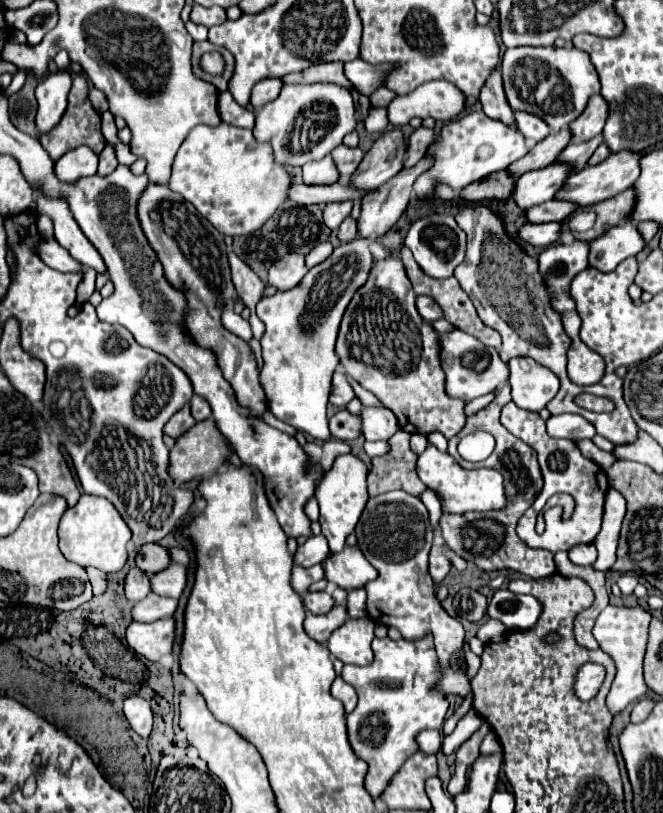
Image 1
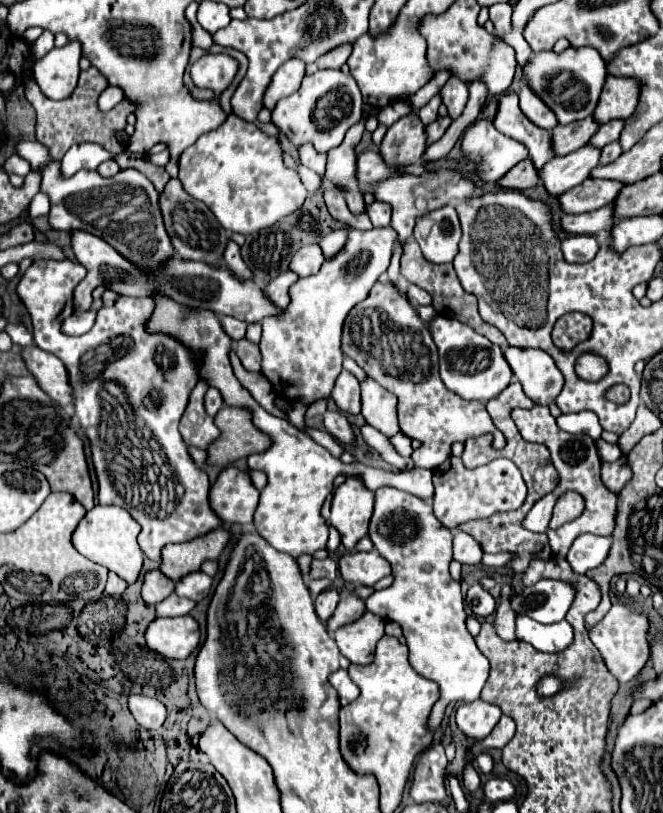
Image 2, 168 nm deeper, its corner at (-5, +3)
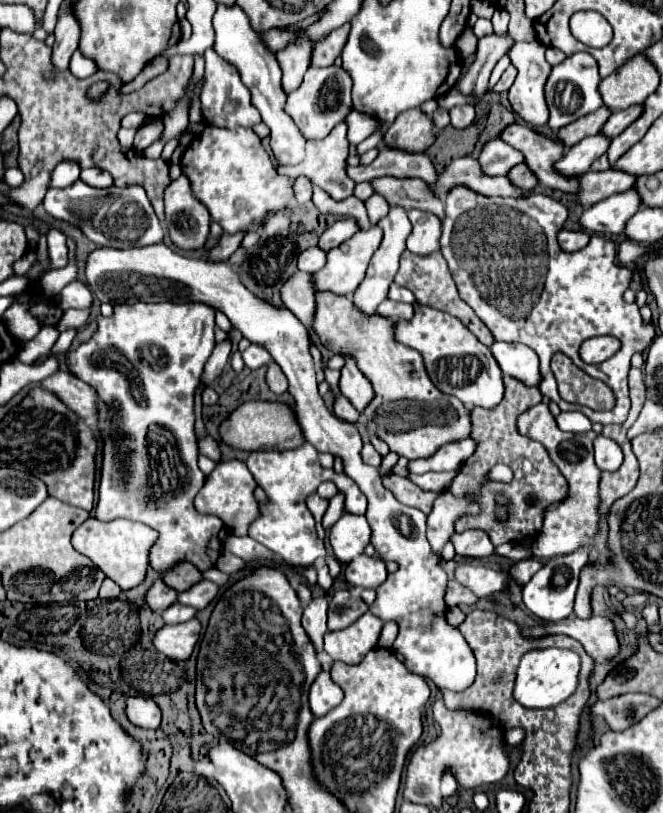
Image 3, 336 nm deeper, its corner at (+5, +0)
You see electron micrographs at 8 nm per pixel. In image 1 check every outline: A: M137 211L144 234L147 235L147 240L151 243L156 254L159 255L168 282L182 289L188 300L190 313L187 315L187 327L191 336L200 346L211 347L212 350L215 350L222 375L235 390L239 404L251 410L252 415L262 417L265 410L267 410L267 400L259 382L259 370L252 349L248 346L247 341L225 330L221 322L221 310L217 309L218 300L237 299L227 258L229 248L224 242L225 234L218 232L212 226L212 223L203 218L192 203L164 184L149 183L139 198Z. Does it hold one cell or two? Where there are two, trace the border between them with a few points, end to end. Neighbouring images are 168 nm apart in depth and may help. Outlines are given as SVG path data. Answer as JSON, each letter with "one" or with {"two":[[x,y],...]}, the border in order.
{"A":"one"}

